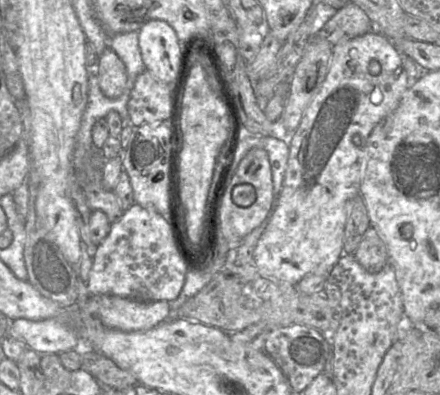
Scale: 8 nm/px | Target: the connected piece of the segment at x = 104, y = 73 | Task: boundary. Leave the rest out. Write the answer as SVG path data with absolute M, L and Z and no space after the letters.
M107 48L99 57L98 65L101 92L110 99L121 96L127 82L127 71L119 56L111 48Z

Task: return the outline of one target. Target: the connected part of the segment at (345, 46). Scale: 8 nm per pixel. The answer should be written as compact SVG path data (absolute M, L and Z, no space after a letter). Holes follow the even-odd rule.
M373 29L333 46L325 80L298 128L288 137L290 153L278 205L254 249L253 263L260 271L291 285L297 285L307 274L329 275L344 254L345 225L350 202L360 196L368 137L373 128L398 107L409 85L402 54L380 31ZM373 60L381 65L378 75L370 73L369 65Z

